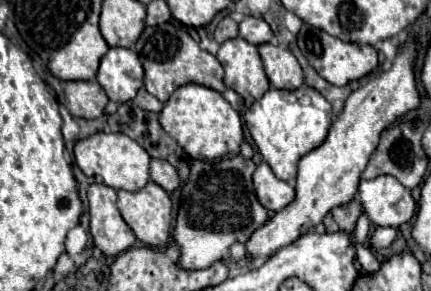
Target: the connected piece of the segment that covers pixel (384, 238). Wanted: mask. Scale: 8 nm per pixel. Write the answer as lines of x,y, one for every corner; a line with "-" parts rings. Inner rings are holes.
376,227
376,231
370,237
370,251
376,253
376,249
386,249
396,239
398,229
394,227

